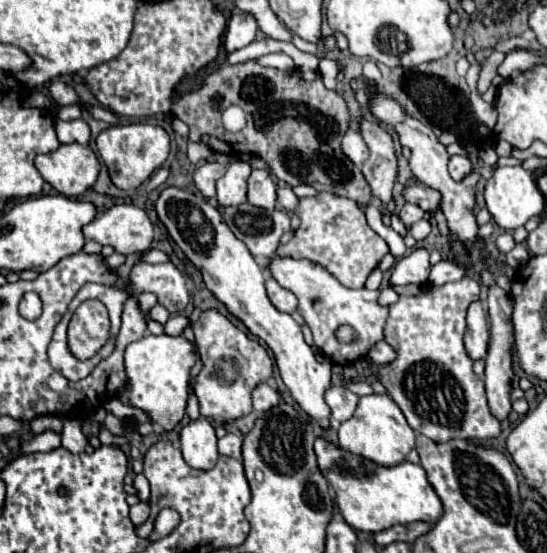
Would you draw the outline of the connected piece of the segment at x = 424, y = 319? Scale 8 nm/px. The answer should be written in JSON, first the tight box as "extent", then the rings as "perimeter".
{"extent":[378,277,500,441],"perimeter":[[[464,277],[446,285],[424,285],[420,295],[400,295],[396,305],[388,307],[388,323],[384,341],[396,349],[396,359],[378,369],[378,381],[386,387],[388,395],[402,409],[408,425],[434,441],[448,439],[492,439],[500,435],[500,421],[492,415],[486,399],[484,381],[474,373],[472,359],[464,349],[466,309],[472,299],[478,299],[478,281]]]}

